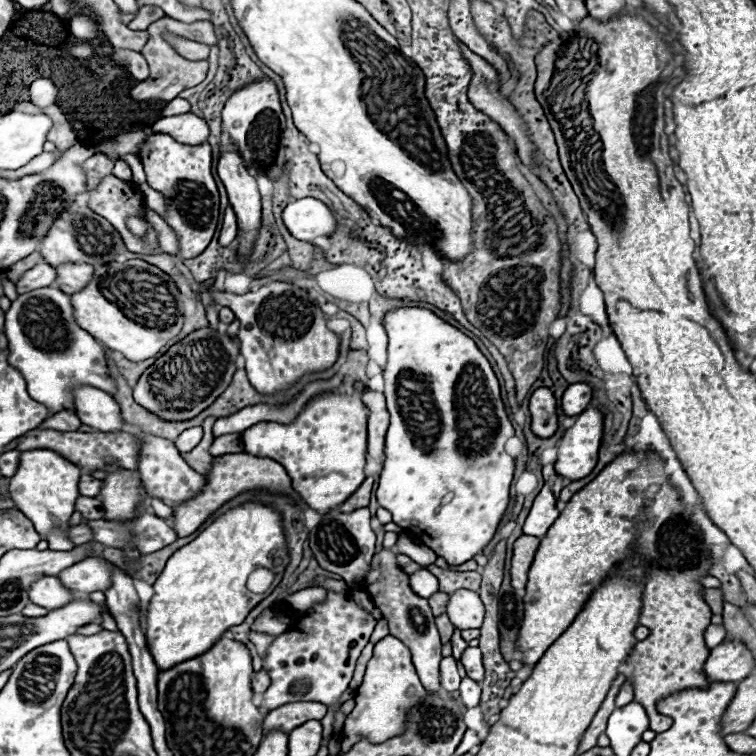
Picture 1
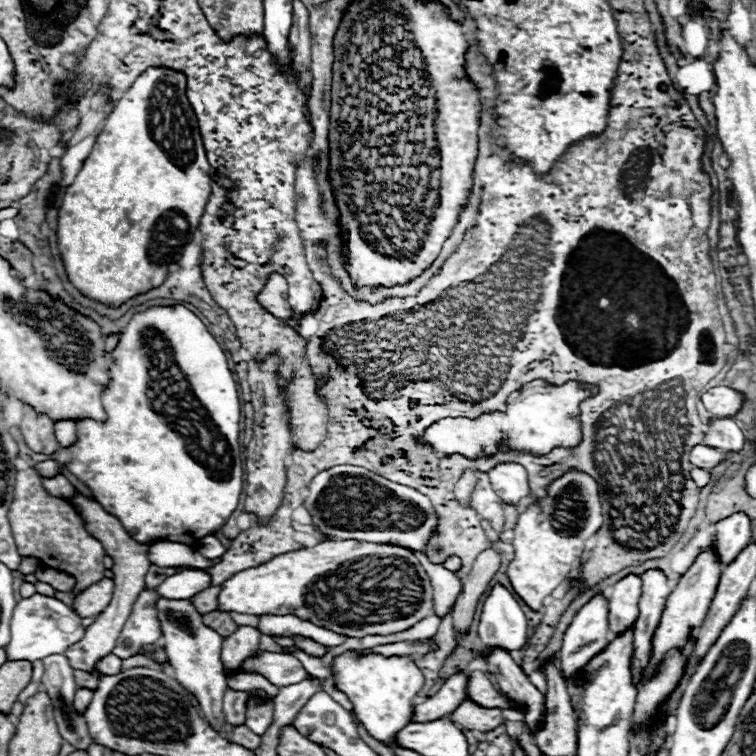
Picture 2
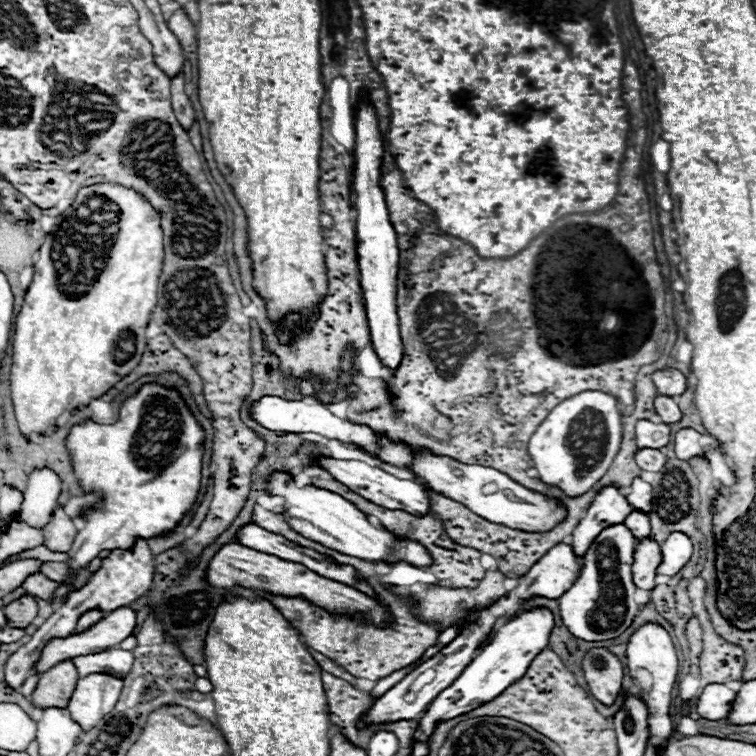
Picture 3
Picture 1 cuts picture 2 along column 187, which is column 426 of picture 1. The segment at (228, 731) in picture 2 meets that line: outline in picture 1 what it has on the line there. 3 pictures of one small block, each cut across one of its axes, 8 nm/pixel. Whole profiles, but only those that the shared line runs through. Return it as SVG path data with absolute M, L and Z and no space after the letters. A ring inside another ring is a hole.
M382 548L380 552L374 554L372 564L370 564L370 572L362 580L362 588L372 596L374 604L382 612L382 618L388 620L390 634L396 636L398 640L402 640L410 648L416 672L418 672L424 688L428 692L440 692L442 688L440 688L438 664L442 660L442 654L440 654L442 642L440 642L438 630L434 626L434 616L432 616L430 606L428 606L428 600L414 594L410 590L408 580L410 580L410 576L406 572L400 572L400 568L396 564L396 554L388 548Z

